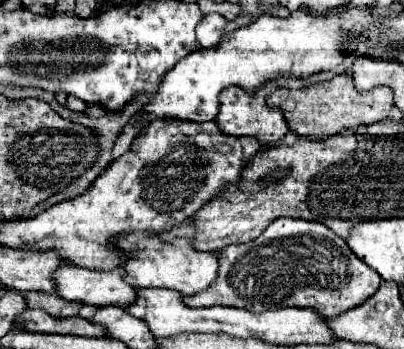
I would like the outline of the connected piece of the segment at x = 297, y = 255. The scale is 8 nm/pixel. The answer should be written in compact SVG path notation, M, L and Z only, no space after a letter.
M278 218L256 240L220 250L218 264L220 268L216 280L206 290L194 296L186 296L184 298L186 306L194 308L234 306L250 312L264 312L278 308L316 308L324 316L336 316L368 300L382 282L378 272L374 272L360 258L356 258L356 254L350 252L348 244L340 236L330 232L324 224L294 218Z

